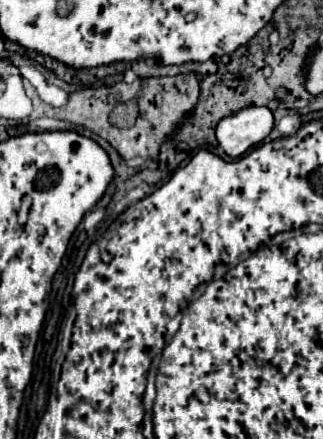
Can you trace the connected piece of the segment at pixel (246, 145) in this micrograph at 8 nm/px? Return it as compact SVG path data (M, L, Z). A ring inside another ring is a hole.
M246 107L218 123L216 139L228 157L240 157L258 145L272 127L274 119L268 107Z

